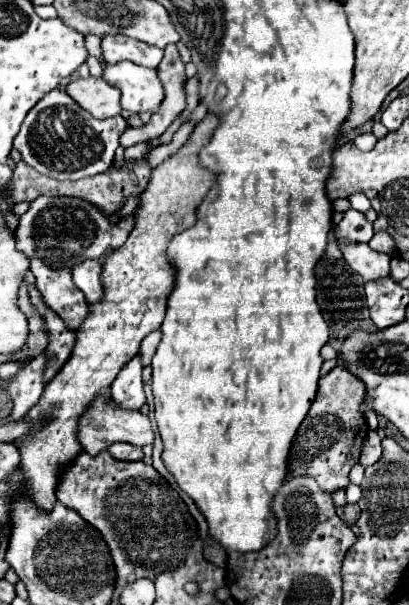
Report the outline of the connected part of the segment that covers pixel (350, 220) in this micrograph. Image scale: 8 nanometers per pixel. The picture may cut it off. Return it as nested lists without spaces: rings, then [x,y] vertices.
[[[347,210],[337,226],[335,238],[341,242],[369,242],[373,238],[373,224],[357,210]]]

